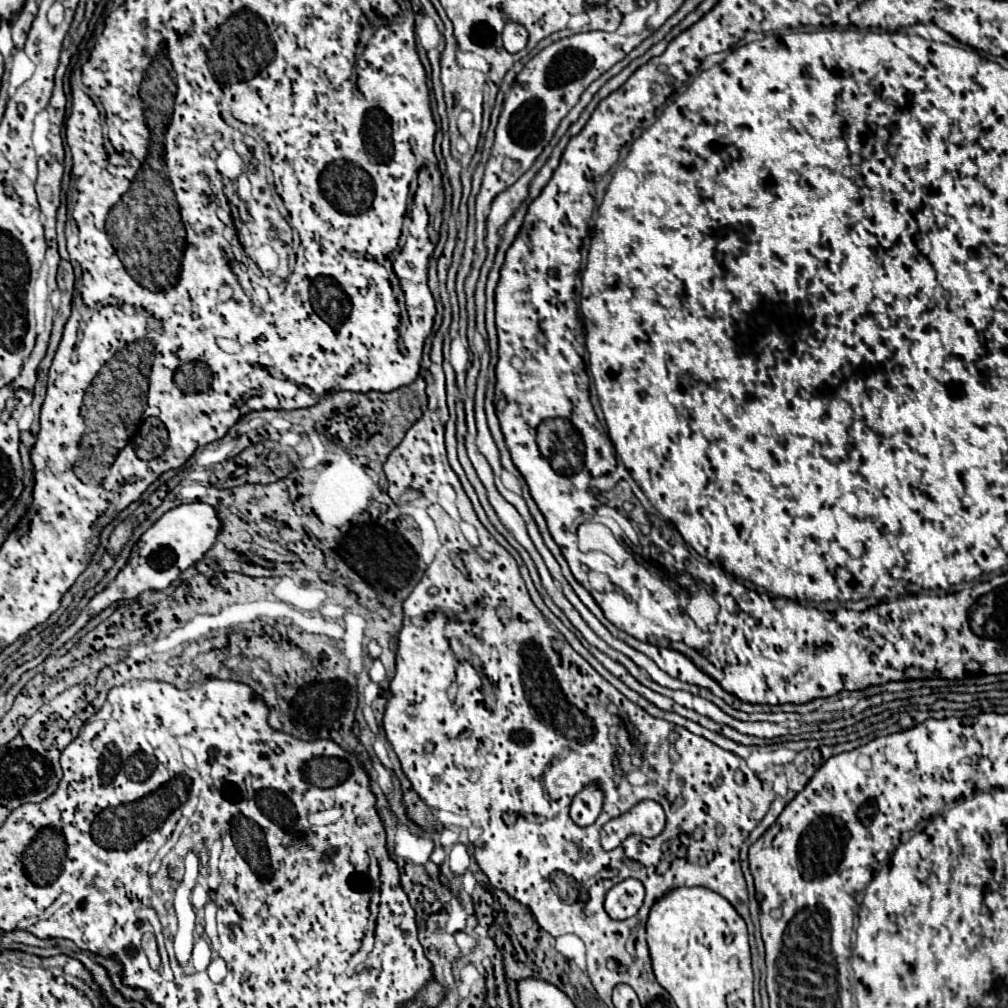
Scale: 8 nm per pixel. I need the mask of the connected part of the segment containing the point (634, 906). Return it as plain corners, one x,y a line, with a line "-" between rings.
625,879
615,885
605,897
605,911
611,919
627,919
633,917
643,903
645,889
635,879

